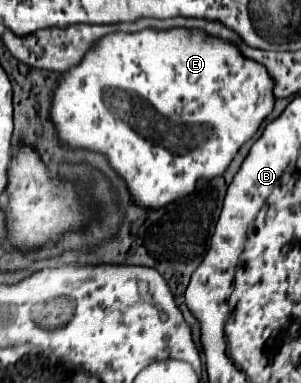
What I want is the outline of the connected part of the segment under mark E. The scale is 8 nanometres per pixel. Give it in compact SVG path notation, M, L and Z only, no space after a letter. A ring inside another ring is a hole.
M144 29L100 39L78 67L62 75L50 113L60 141L104 153L126 179L138 205L158 209L192 193L198 179L212 179L226 171L240 147L240 137L246 143L272 111L274 97L270 91L272 79L266 69L238 55L238 49L226 41L186 29ZM230 139L238 143L230 147Z

